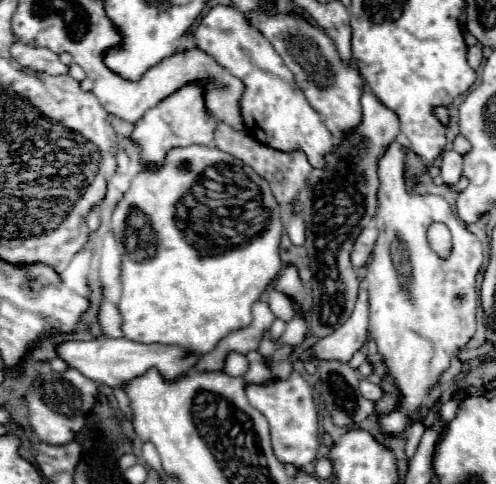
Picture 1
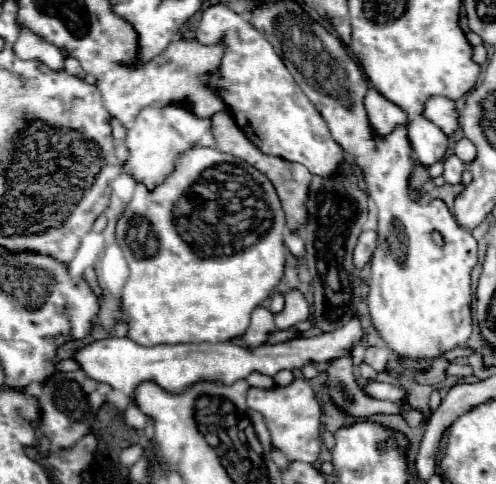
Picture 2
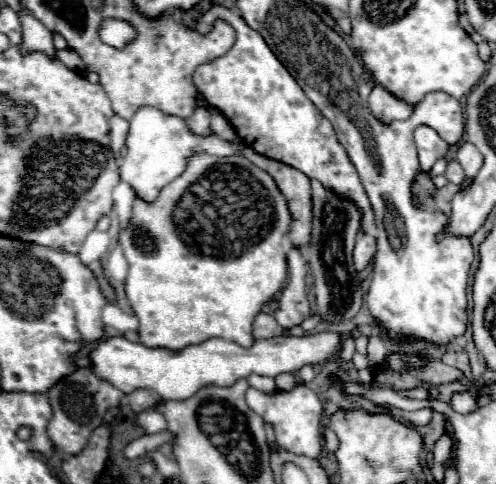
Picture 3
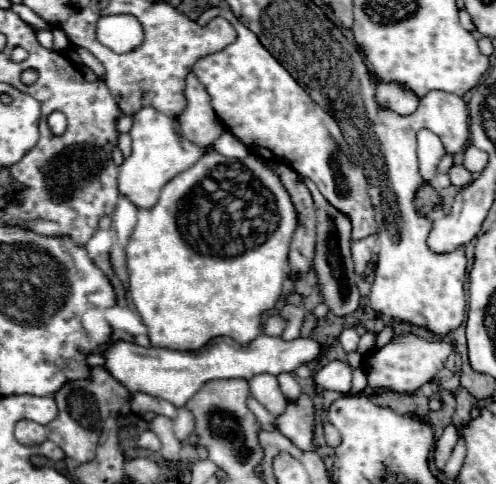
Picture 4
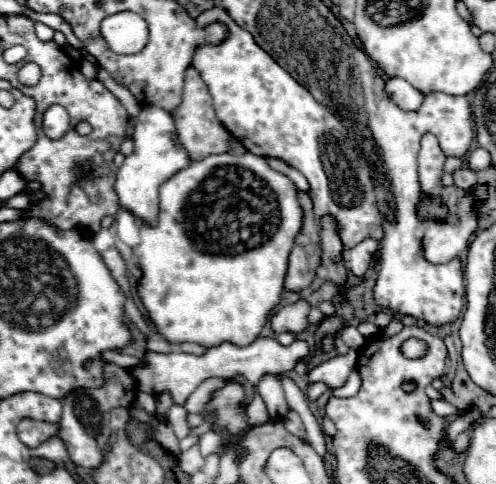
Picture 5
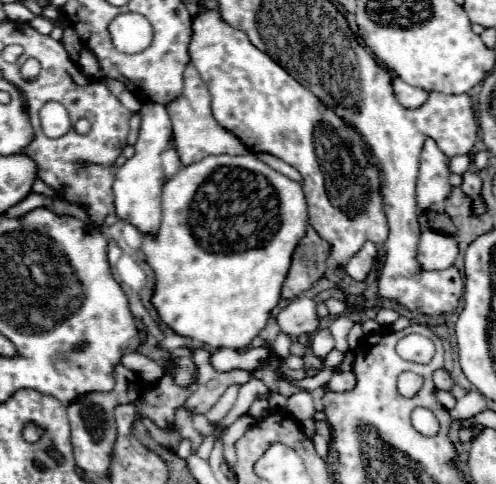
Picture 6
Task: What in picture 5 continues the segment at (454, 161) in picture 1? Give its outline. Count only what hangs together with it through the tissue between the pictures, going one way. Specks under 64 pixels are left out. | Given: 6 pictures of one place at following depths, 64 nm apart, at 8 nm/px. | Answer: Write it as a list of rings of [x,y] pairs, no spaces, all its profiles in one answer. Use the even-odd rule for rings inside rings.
[[[460,168],[460,170],[456,170],[454,174],[454,184],[458,186],[458,188],[462,188],[462,190],[472,190],[476,184],[478,184],[478,176],[476,176],[476,172],[474,170],[470,170],[470,168]]]

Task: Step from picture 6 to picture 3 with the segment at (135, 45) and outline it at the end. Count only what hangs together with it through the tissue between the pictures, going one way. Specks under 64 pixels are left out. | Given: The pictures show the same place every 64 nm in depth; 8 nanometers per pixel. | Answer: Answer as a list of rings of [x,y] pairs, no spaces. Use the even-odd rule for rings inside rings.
[[[110,18],[100,24],[98,34],[104,44],[114,46],[114,48],[124,48],[126,44],[130,44],[136,38],[136,28],[126,20]]]

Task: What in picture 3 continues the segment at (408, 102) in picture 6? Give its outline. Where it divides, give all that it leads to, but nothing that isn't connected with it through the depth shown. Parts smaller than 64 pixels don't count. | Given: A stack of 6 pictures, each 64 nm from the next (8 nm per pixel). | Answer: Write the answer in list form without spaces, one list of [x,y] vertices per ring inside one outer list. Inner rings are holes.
[[[374,86],[372,94],[370,94],[370,110],[382,122],[390,122],[390,120],[410,118],[414,112],[414,106],[404,104],[404,100],[396,100],[396,96],[392,96],[392,92],[388,92],[386,88]]]

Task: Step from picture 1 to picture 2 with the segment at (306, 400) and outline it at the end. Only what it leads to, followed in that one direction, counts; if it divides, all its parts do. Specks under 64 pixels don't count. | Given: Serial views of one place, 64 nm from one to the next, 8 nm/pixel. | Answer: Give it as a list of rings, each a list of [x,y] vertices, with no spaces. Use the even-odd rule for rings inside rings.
[[[294,380],[288,386],[274,386],[270,390],[250,388],[248,406],[260,412],[266,420],[266,426],[272,434],[274,446],[278,446],[288,460],[302,460],[314,464],[320,456],[320,404],[314,390],[306,380]]]

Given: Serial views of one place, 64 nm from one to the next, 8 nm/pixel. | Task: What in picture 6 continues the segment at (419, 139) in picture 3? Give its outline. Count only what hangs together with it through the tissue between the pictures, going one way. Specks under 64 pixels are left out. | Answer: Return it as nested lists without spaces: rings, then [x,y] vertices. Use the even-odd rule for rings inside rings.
[[[428,138],[420,154],[420,176],[416,186],[416,200],[422,212],[432,210],[434,204],[444,202],[452,192],[450,158],[440,152],[436,142]]]

